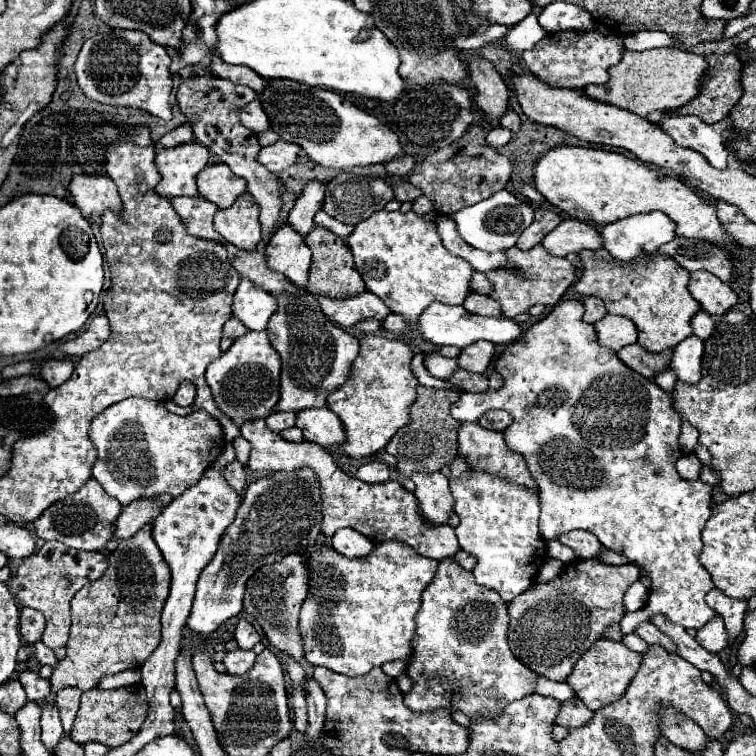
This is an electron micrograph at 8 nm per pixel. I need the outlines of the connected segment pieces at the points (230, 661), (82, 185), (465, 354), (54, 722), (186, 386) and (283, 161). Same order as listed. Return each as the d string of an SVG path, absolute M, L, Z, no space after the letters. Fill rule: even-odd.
M236 648L232 652L226 652L222 662L224 662L228 674L238 674L240 676L240 674L246 674L248 668L252 668L254 660L256 660L254 650L240 650L240 648Z
M74 176L70 182L70 192L84 218L90 218L92 214L104 214L106 210L116 214L122 212L122 200L116 184L108 176Z
M476 342L468 348L462 348L458 356L458 364L462 370L484 374L490 362L494 360L494 352L496 352L496 346L492 342Z
M50 694L48 700L42 702L42 742L50 752L54 752L60 738L64 736L64 728L58 716L58 708L54 704L54 694Z
M182 382L176 396L172 398L178 406L192 406L194 404L194 396L196 396L196 388L192 382Z
M278 140L278 142L262 148L260 154L258 154L258 160L260 160L264 166L268 166L270 172L278 174L278 172L290 168L290 166L300 158L300 154L302 154L302 152L300 152L300 146L288 144L288 142L284 142L284 140Z

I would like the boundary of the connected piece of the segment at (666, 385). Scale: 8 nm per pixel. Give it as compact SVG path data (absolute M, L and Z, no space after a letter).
M666 370L664 374L656 376L656 384L670 396L672 396L672 392L676 388L676 382L678 382L678 378L676 378L676 374L672 374L672 370Z

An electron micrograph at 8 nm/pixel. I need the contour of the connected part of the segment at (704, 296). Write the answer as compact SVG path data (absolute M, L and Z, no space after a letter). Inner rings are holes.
M692 272L688 290L708 314L726 314L738 302L738 294L730 288L730 284L724 284L708 272Z

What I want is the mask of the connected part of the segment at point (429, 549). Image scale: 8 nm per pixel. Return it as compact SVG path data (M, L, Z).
M264 420L246 422L240 428L240 434L252 444L248 468L254 472L278 472L278 470L294 472L304 466L312 468L316 482L320 486L322 532L326 536L332 536L340 528L354 528L360 534L368 536L372 542L400 540L400 542L414 546L418 554L426 558L434 558L434 560L444 560L460 550L454 528L450 524L426 522L420 516L416 496L408 492L402 484L394 480L388 480L382 484L366 484L358 478L350 478L332 462L332 456L320 444L314 444L308 440L304 440L302 444L292 444L284 440L280 434L268 430Z

